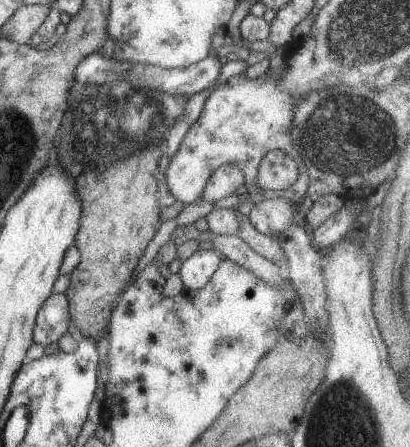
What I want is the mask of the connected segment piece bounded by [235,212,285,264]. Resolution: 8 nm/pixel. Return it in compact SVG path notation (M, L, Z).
M237 212L237 224L239 224L239 230L235 232L237 238L241 238L244 244L247 244L251 251L258 253L262 258L269 260L275 264L281 264L285 262L285 256L277 244L277 240L271 240L269 235L263 235L257 233L255 228L251 226L248 218Z

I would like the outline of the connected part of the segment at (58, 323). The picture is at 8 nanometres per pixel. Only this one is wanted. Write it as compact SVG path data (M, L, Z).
M63 293L51 294L37 312L35 327L32 329L32 342L41 347L57 342L69 326L67 298Z

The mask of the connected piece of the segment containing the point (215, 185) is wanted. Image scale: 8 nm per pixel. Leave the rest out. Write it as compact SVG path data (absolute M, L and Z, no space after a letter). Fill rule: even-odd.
M226 162L220 169L216 169L208 180L209 183L204 187L200 198L215 203L234 191L241 191L245 174L241 172L241 164Z

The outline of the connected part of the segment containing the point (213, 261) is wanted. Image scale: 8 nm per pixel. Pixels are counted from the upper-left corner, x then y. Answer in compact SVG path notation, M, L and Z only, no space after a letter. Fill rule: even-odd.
M213 249L197 250L182 262L179 268L180 280L184 289L199 289L207 284L215 268L219 266L222 258Z

